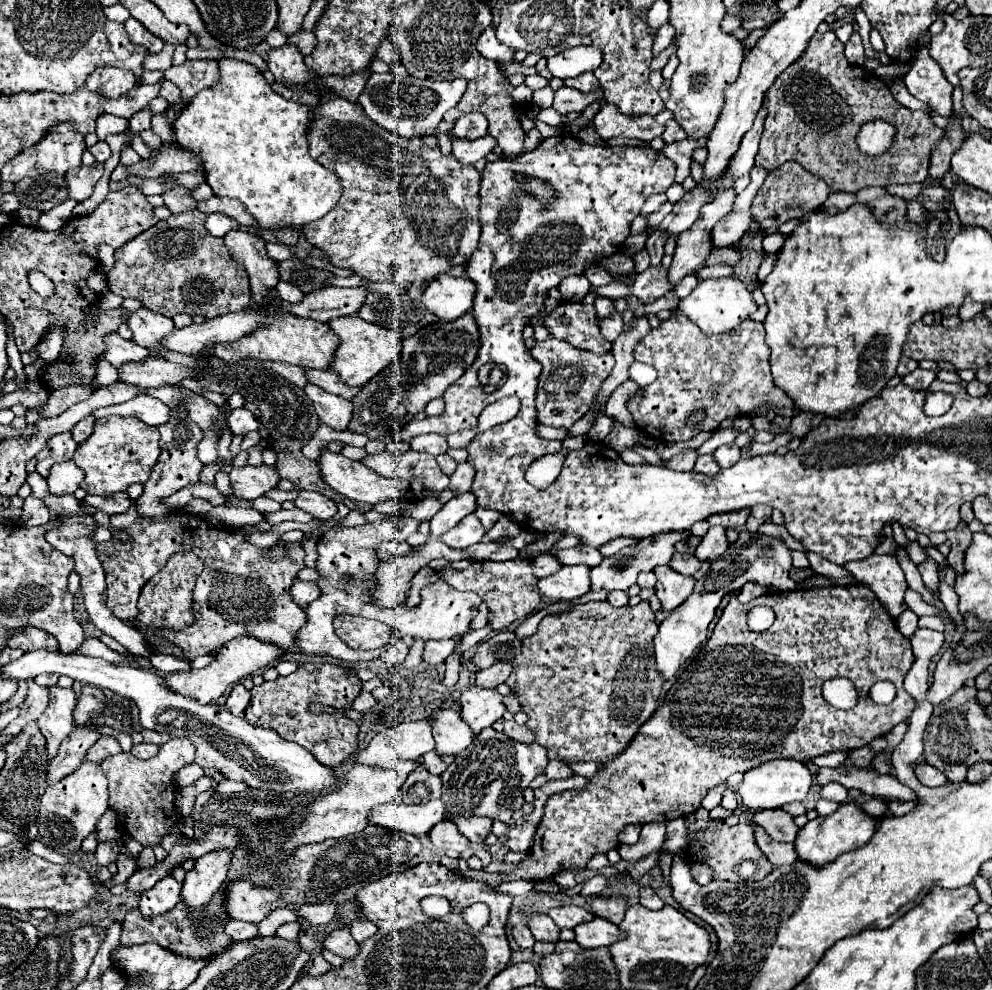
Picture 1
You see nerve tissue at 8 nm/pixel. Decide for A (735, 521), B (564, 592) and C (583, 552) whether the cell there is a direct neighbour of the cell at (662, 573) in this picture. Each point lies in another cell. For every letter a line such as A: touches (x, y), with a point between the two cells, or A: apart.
A: apart
B: apart
C: apart

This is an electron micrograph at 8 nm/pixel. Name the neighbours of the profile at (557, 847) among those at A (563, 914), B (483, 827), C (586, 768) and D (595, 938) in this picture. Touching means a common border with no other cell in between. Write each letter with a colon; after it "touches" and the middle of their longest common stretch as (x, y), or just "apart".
A: apart
B: apart
C: touches (594, 772)
D: apart

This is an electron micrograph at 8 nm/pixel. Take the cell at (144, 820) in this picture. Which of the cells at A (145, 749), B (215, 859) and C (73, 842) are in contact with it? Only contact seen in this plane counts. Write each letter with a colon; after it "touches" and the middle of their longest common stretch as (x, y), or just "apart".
A: touches (145, 758)
B: apart
C: touches (107, 783)

